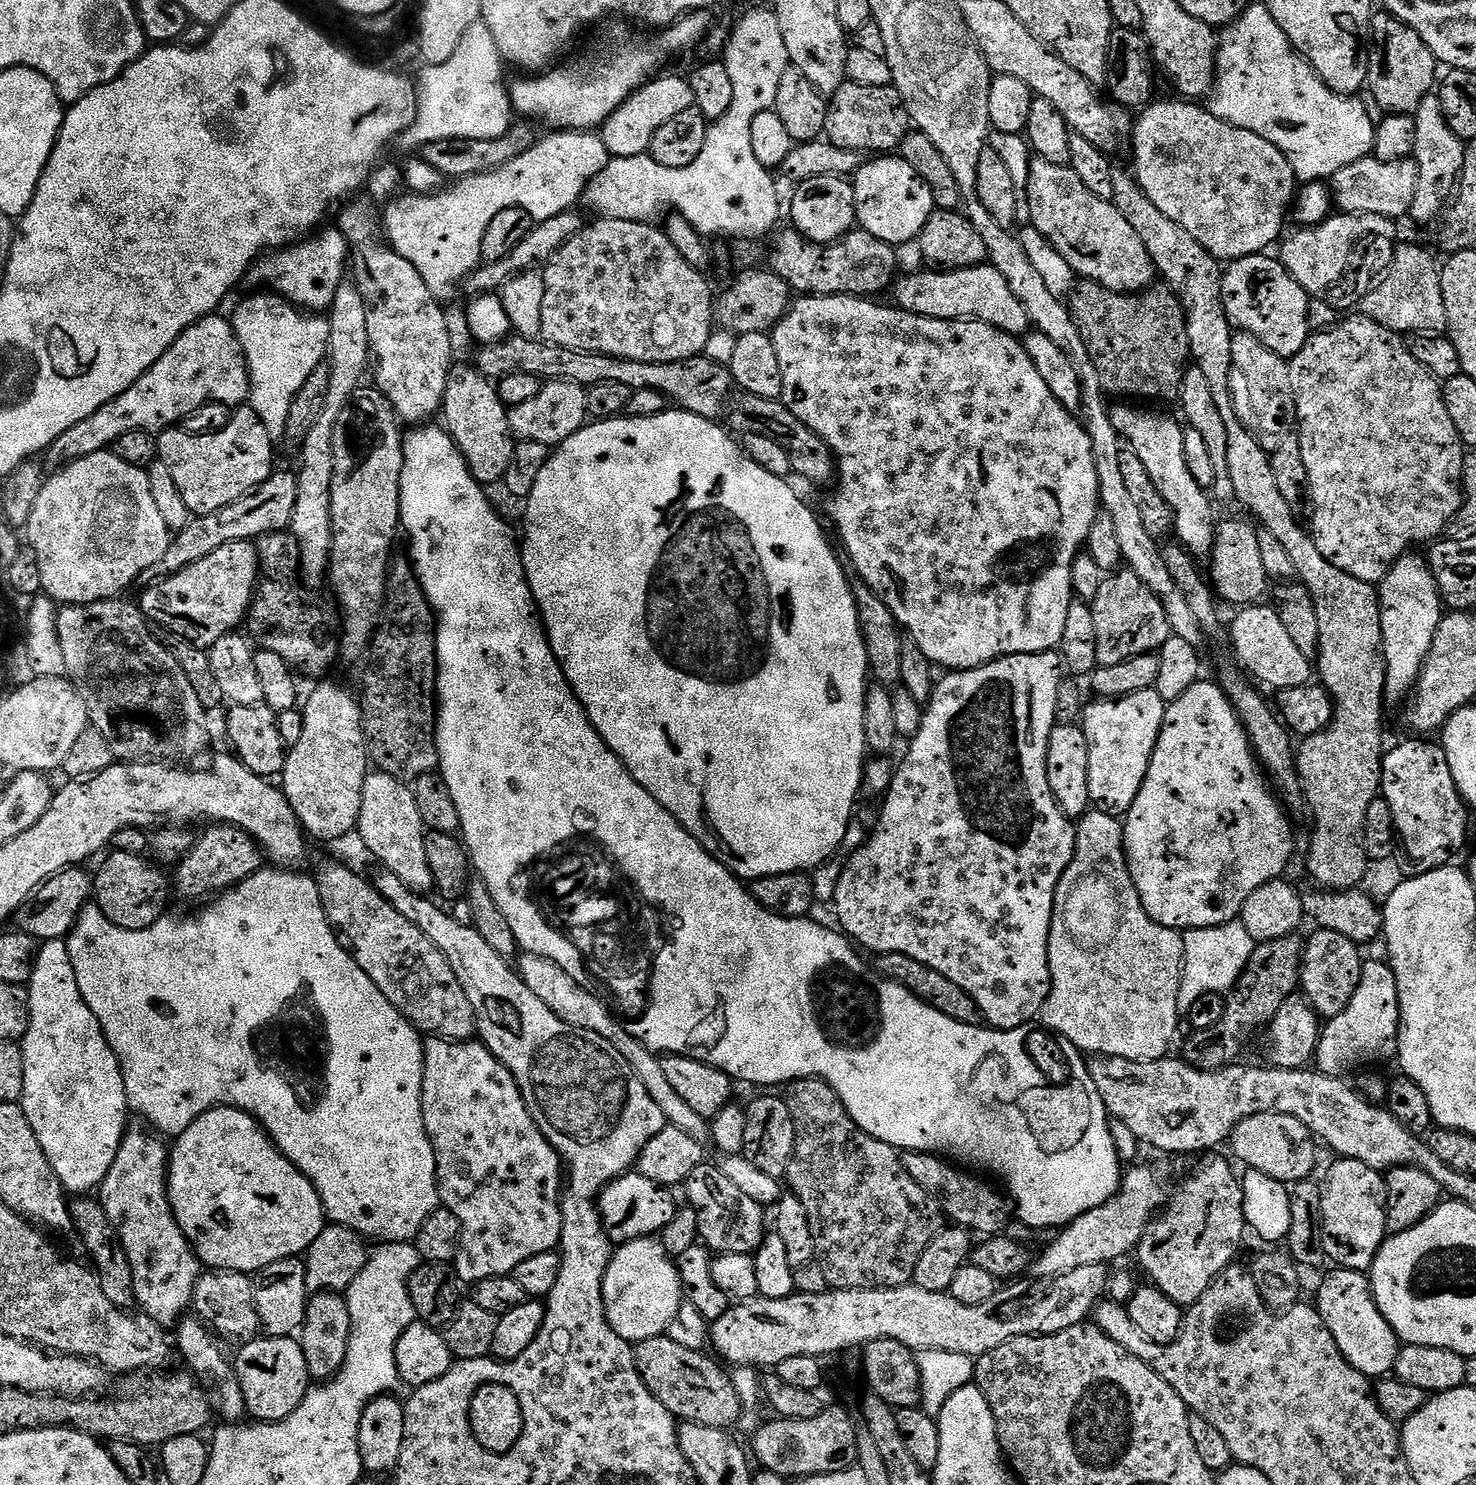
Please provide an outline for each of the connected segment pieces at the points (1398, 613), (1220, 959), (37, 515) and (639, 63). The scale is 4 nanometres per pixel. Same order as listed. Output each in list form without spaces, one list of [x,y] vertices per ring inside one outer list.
[[[1416,552],[1401,556],[1378,585],[1382,614],[1382,650],[1387,670],[1384,695],[1389,705],[1396,704],[1415,688],[1425,658],[1433,646],[1434,634],[1444,617],[1444,604],[1427,559]]]
[[[1239,922],[1210,926],[1209,928],[1190,928],[1183,933],[1184,973],[1182,986],[1178,990],[1178,1006],[1181,1013],[1188,1013],[1190,1006],[1202,998],[1202,994],[1227,993],[1235,988],[1250,962],[1254,941],[1246,934],[1246,926]]]
[[[105,450],[98,454],[90,454],[86,458],[78,458],[73,464],[59,469],[52,477],[49,475],[41,487],[33,512],[30,514],[26,527],[26,534],[30,543],[30,550],[38,558],[38,570],[42,570],[42,589],[57,605],[65,604],[93,604],[99,600],[110,600],[119,597],[140,575],[151,573],[153,566],[161,563],[166,550],[174,543],[173,533],[169,532],[165,520],[161,517],[157,503],[150,492],[150,478],[147,471],[138,466],[130,466],[130,462],[122,462],[122,458],[116,456],[115,451]]]
[[[707,11],[690,12],[655,34],[637,30],[624,22],[612,22],[601,34],[596,52],[573,64],[553,67],[543,74],[532,74],[524,78],[528,80],[511,81],[512,111],[517,117],[544,122],[545,129],[548,130],[599,129],[610,118],[610,114],[622,106],[622,102],[626,102],[663,69],[660,67],[671,56],[678,55],[699,40],[701,43],[707,37],[714,24],[708,16],[711,15]]]

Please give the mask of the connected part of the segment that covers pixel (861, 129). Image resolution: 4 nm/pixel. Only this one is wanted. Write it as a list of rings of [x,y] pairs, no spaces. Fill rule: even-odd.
[[[844,82],[837,92],[831,93],[824,136],[834,146],[842,146],[842,150],[854,150],[861,154],[892,154],[908,137],[909,131],[908,112],[894,87],[858,86]]]

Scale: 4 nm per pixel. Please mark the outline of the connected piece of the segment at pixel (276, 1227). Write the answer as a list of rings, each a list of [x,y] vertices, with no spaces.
[[[212,1108],[192,1123],[181,1136],[175,1137],[170,1148],[168,1162],[168,1201],[182,1234],[192,1244],[192,1251],[199,1258],[201,1265],[208,1270],[255,1274],[262,1271],[266,1266],[270,1266],[270,1262],[282,1262],[282,1258],[290,1258],[291,1256],[303,1257],[307,1253],[308,1247],[314,1242],[314,1238],[318,1238],[318,1234],[322,1234],[322,1230],[326,1226],[324,1203],[318,1194],[318,1190],[314,1190],[310,1178],[306,1178],[300,1173],[277,1150],[272,1139],[261,1126],[260,1121],[255,1120],[248,1112],[243,1112],[237,1108]]]

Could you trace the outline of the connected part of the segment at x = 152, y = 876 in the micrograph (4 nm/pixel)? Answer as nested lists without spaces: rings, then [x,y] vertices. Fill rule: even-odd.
[[[111,851],[93,877],[94,903],[120,929],[141,932],[161,919],[167,911],[168,898],[172,896],[170,880],[147,857]]]

